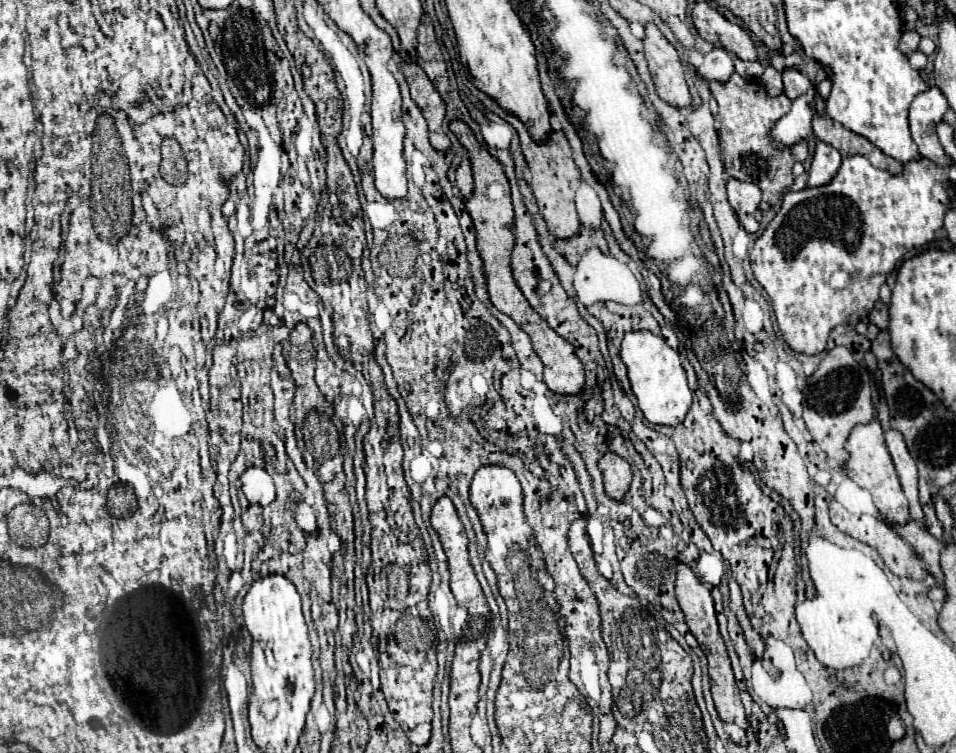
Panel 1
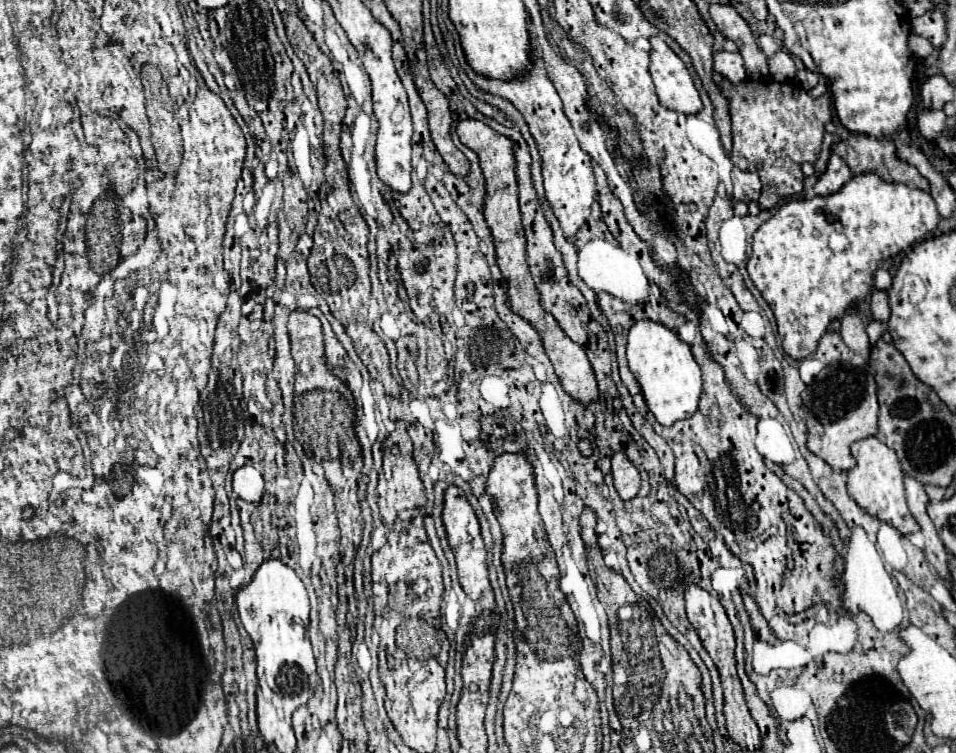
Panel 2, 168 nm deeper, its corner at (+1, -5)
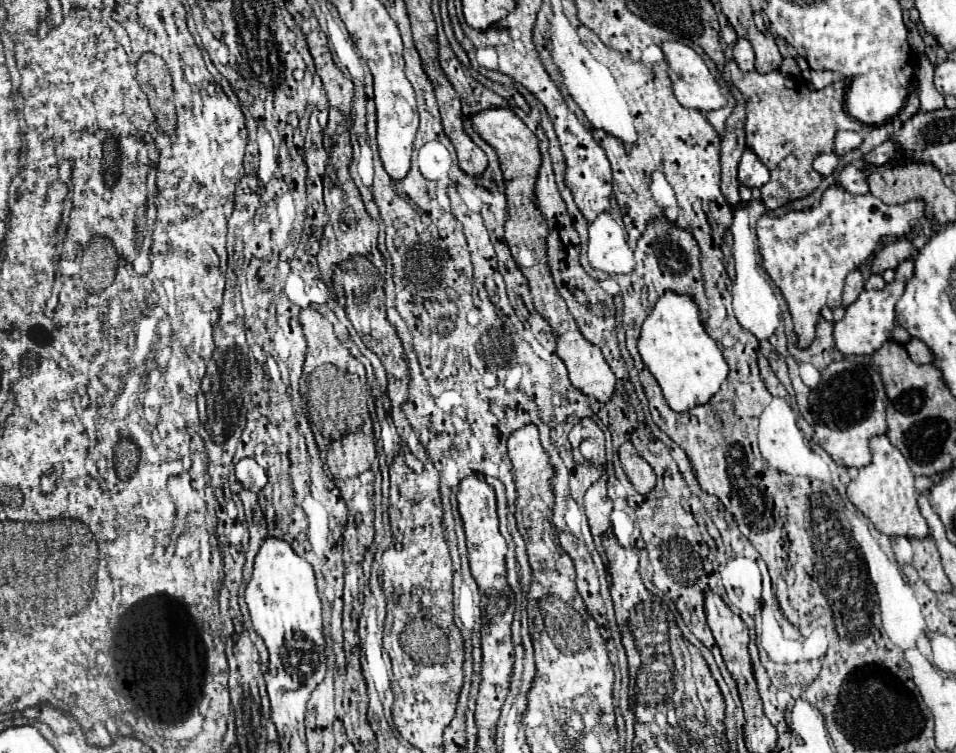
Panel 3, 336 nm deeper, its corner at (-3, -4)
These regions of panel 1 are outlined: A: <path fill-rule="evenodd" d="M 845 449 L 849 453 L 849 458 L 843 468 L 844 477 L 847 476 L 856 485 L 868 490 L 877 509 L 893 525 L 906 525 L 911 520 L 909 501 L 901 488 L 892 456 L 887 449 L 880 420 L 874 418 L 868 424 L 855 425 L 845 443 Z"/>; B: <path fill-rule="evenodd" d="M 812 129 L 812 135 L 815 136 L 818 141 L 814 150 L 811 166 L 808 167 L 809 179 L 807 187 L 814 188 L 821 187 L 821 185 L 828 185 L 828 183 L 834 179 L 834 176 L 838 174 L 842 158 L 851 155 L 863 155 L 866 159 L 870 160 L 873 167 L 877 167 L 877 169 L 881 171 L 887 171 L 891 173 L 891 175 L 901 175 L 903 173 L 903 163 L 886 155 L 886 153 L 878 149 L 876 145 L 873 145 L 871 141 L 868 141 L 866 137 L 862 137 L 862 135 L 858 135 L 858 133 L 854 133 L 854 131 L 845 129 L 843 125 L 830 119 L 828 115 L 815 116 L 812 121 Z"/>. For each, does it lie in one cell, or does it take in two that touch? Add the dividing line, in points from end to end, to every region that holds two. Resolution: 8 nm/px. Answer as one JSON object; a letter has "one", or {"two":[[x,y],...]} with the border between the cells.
{"A":"one","B":{"two":[[818,140],[830,144],[842,157]]}}

